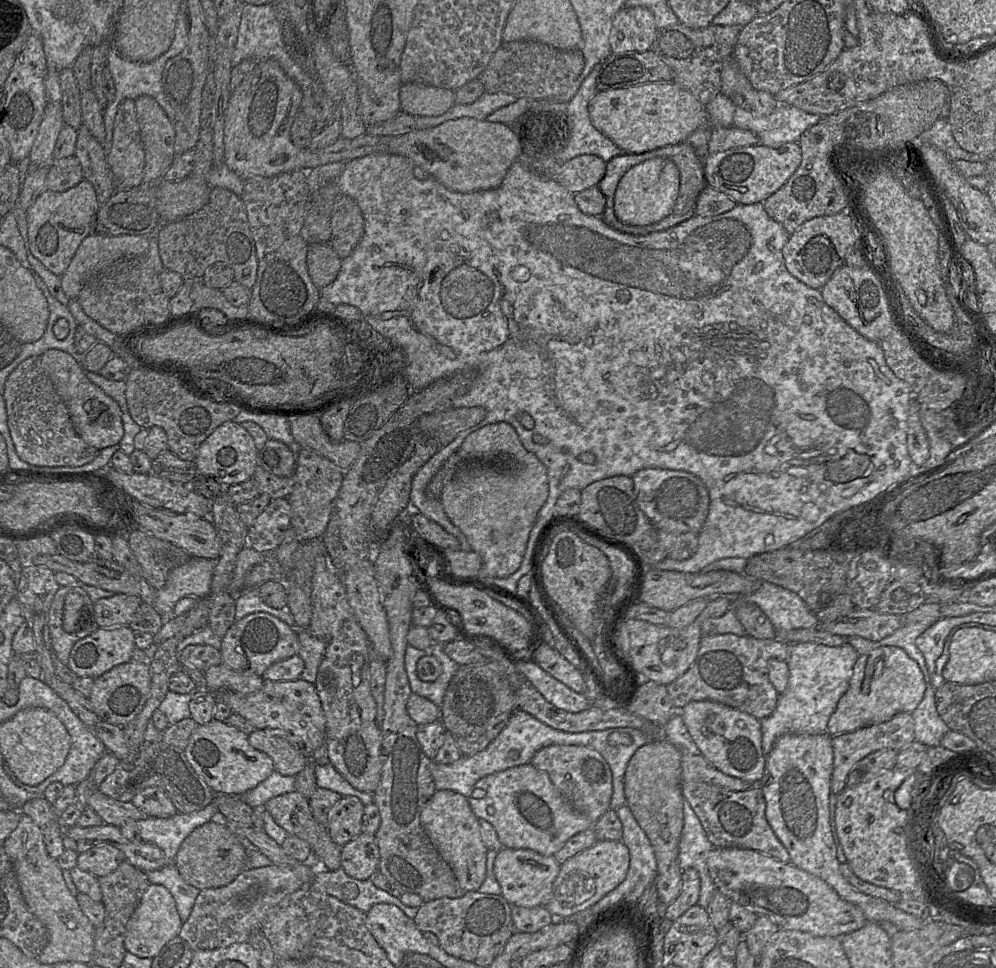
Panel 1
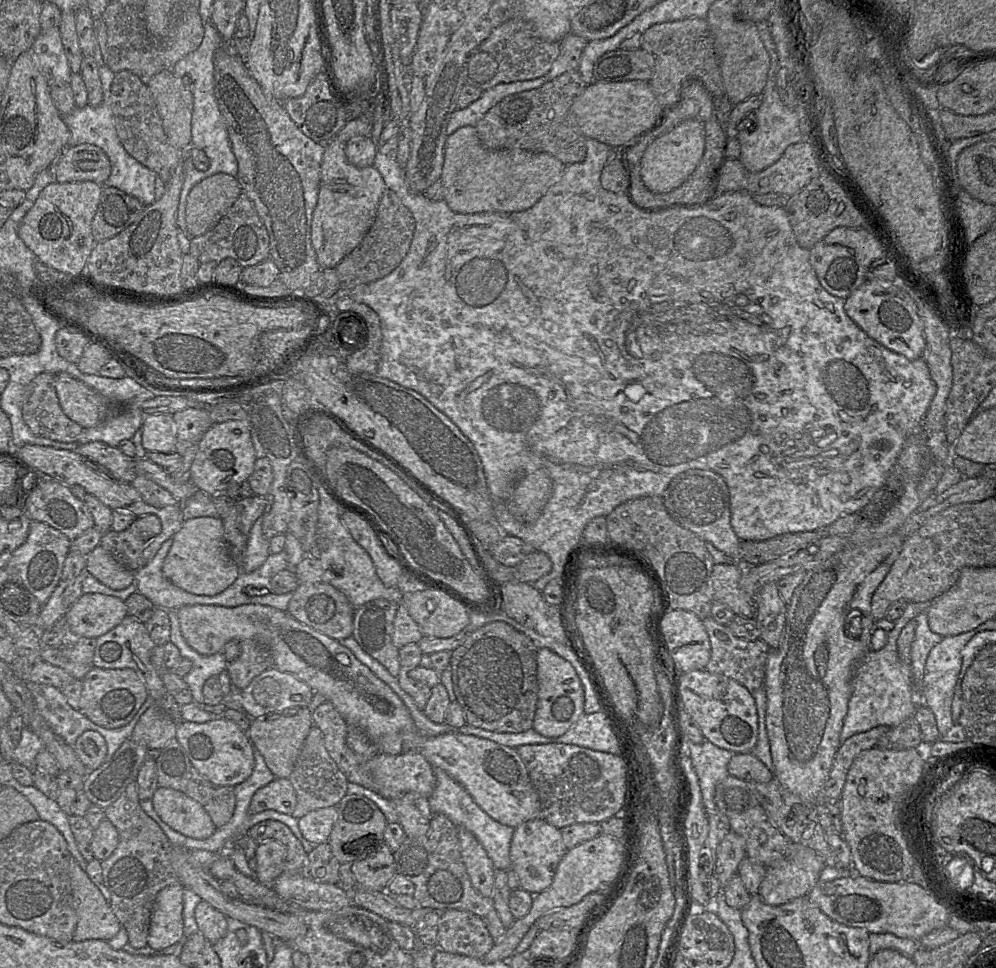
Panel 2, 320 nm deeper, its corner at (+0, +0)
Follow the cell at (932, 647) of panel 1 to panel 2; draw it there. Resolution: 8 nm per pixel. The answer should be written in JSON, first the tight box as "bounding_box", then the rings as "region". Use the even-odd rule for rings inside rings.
{"bounding_box":[920,630,979,736],"region":[[[971,630],[959,635],[943,637],[928,655],[922,680],[922,703],[920,705],[925,705],[935,715],[940,736],[944,736],[954,726],[951,706],[962,665],[961,651],[977,633],[979,630]]]}

